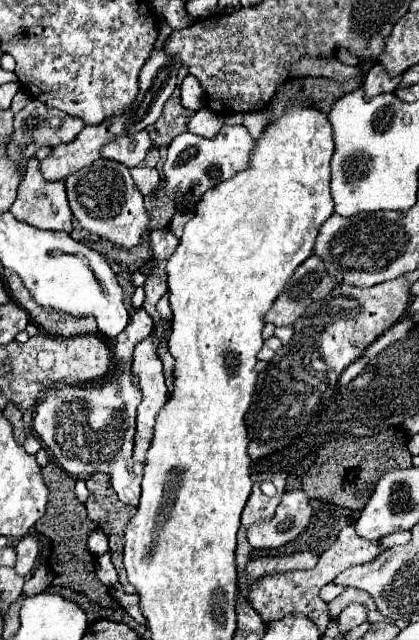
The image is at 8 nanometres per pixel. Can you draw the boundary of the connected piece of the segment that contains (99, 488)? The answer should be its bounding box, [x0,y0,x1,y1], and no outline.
[85,473,137,593]

